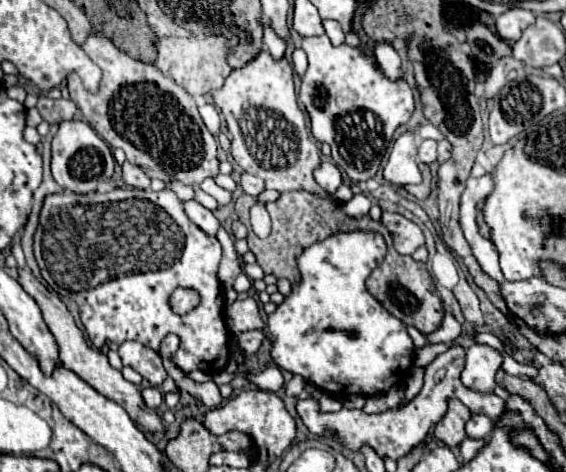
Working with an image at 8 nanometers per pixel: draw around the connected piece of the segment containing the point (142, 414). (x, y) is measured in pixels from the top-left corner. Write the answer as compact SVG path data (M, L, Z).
M18 268L18 282L38 302L38 306L42 308L44 320L50 326L50 330L52 330L52 334L54 334L54 338L56 338L56 342L60 346L60 360L62 360L62 364L70 366L70 370L74 370L80 378L86 378L86 382L90 382L90 386L94 386L94 390L98 390L100 394L106 394L106 398L110 398L112 402L118 402L118 406L122 406L128 412L128 416L136 424L140 424L144 430L152 430L152 432L164 430L162 418L156 414L156 410L150 410L144 404L144 400L140 396L140 388L134 386L132 382L124 380L122 372L110 366L106 354L102 354L100 350L94 350L94 346L88 344L88 340L84 338L84 332L76 326L74 316L70 314L66 304L60 300L60 296L58 294L54 296L52 290L48 290L42 282L38 282L34 278L34 274L30 272L30 268Z

